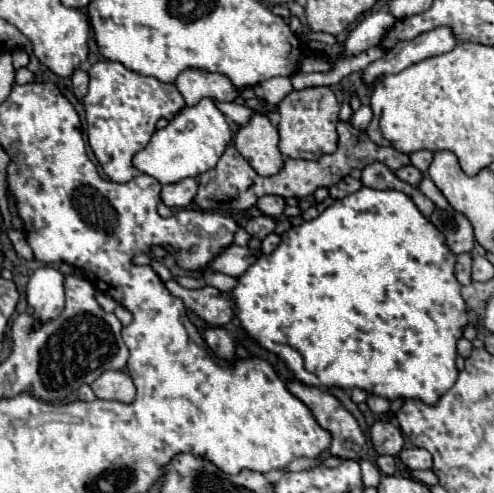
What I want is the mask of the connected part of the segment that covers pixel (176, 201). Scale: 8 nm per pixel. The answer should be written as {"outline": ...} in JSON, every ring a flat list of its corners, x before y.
{"outline":[[185,178,181,182,169,184,161,190,161,200,169,208,185,208,193,202,193,198,197,194,197,186,199,186,197,178]]}

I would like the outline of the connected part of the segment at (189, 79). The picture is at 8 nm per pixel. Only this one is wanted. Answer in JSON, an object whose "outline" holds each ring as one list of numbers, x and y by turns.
{"outline":[[183,70,175,80,177,90,183,94,187,106,195,106,201,98,215,98,219,102,233,102,239,90,223,74,211,74,201,70]]}

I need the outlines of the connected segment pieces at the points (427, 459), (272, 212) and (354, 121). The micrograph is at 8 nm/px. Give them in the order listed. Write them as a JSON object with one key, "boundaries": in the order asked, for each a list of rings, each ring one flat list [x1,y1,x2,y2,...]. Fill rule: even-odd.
{"boundaries":[[[407,448,399,452,399,460,411,470,429,470,433,466,433,458,423,448]],[[261,196,257,200,257,208,265,214,265,216,271,216,271,218,277,218,283,214,283,208,285,208,285,200,281,196]],[[361,106,359,110,355,110,355,112,353,112,353,116,351,116,349,124,351,124,351,126,355,126,357,130,365,130,365,128,367,128,367,124,371,122,371,118,373,118,371,108,369,108,369,106]]]}

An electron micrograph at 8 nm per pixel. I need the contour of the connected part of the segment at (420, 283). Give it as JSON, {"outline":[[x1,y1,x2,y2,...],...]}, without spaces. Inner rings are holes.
{"outline":[[361,188,351,196,335,200,335,204,325,208,317,218,303,222,301,226,293,226,289,232,285,232,277,250,269,256,261,256,255,264,251,264,247,272,237,278,237,286,229,292,229,296,235,306,235,318,239,320,239,326,247,332,247,336,253,342,271,340,271,342,261,342,259,346,277,354,299,382,307,386,317,386,317,388,321,388,321,384,327,388,343,388,343,390,361,388,367,394,381,396,391,402,397,398,403,398,403,400,413,398,413,400,421,400,427,406,433,406,457,380,457,368,455,368,457,340,463,336,463,330,469,322,467,306,463,304,459,290,461,290,461,284,455,278,455,256,449,250,445,236,427,218,421,216,413,200,397,190]]}

